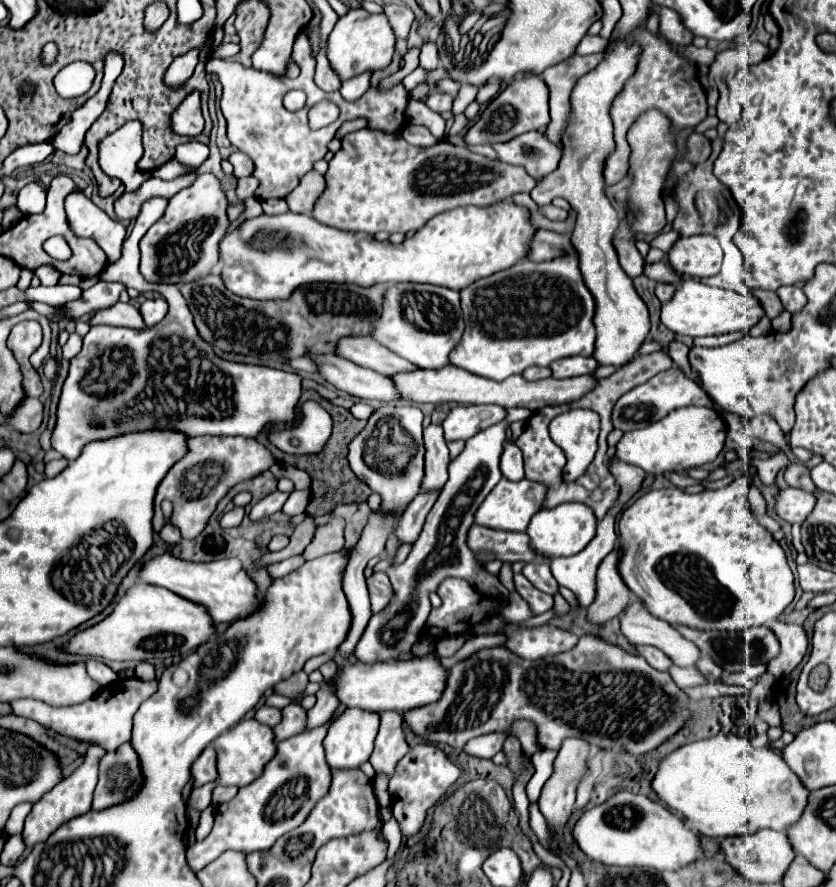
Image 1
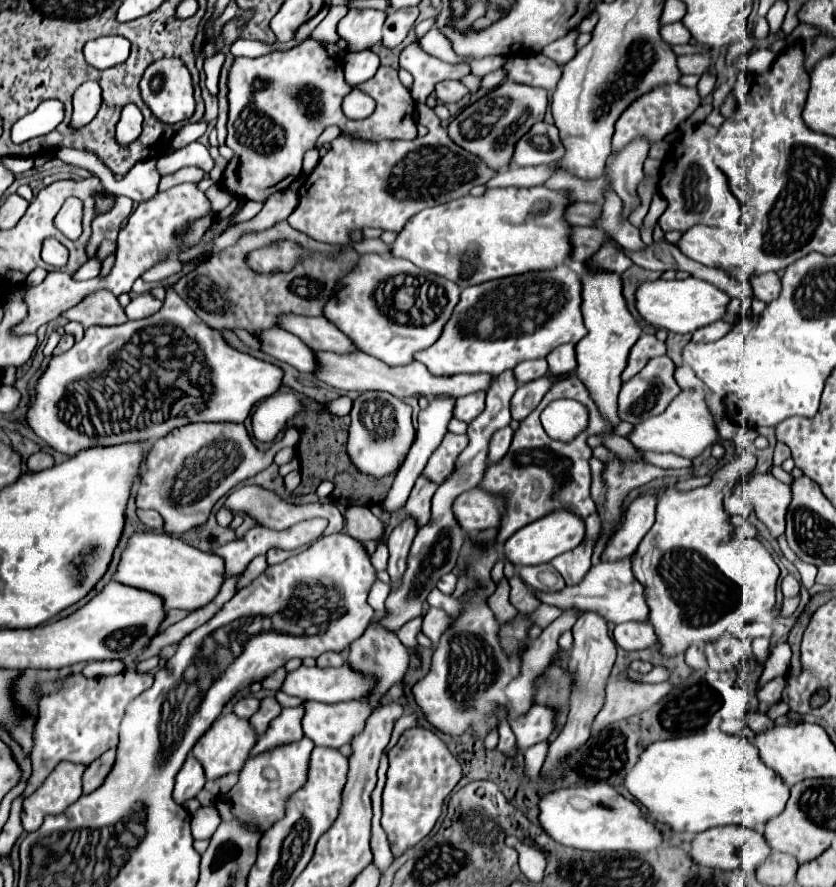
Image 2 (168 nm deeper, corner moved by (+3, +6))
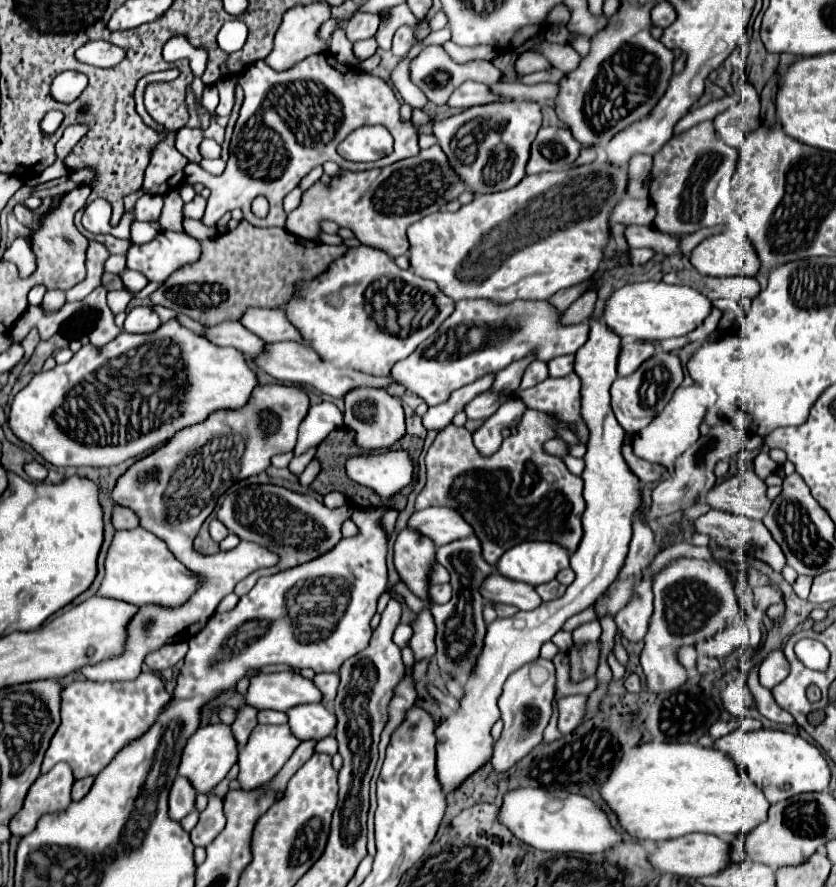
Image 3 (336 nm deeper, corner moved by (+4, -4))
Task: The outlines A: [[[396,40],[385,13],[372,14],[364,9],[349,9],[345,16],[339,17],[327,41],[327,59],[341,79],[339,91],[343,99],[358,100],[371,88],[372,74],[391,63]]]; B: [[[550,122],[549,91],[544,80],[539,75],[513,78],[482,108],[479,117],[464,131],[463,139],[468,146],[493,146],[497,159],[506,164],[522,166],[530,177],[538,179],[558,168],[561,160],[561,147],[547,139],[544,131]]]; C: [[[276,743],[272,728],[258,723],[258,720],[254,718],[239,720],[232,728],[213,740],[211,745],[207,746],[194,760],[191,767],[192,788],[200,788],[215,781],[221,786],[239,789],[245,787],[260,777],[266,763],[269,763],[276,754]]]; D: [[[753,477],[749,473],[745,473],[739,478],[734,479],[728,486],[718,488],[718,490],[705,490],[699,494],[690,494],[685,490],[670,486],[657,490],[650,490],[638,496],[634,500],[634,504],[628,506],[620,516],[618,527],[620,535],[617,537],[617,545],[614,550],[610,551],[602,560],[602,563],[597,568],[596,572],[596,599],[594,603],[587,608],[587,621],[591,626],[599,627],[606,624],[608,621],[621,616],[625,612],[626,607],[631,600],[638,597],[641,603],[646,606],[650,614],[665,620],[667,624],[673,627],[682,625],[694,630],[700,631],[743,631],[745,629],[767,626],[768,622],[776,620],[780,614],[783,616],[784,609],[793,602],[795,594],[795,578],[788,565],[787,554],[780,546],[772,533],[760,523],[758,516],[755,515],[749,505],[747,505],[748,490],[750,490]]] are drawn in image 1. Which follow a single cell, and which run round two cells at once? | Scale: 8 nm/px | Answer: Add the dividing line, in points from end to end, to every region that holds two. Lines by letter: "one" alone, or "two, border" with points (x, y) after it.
A: two, border (372, 73), (366, 70), (341, 81)
B: two, border (543, 130), (533, 129), (525, 131), (508, 141), (492, 145)
C: two, border (211, 744), (215, 751), (217, 780)
D: two, border (617, 544), (620, 550), (617, 568), (625, 585), (635, 596)

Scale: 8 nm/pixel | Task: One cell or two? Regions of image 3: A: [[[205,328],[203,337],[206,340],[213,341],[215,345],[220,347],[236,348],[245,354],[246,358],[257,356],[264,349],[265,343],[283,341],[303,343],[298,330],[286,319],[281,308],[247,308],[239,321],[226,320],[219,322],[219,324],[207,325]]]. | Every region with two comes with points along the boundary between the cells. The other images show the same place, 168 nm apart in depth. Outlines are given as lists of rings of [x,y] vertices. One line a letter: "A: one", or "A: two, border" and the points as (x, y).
A: two, border (239, 320), (243, 327), (249, 329), (265, 342)

